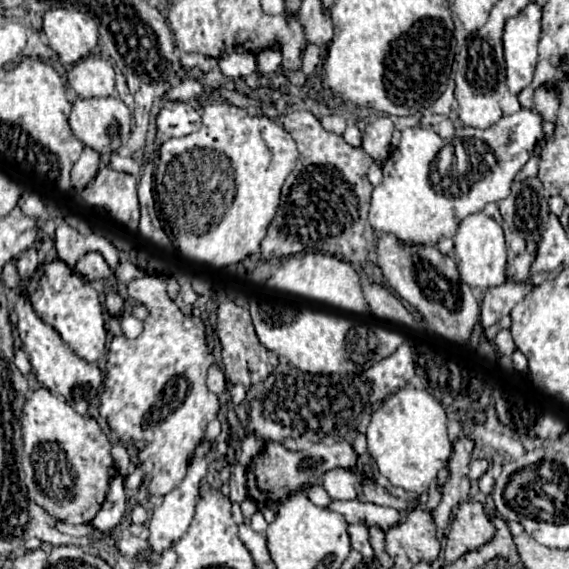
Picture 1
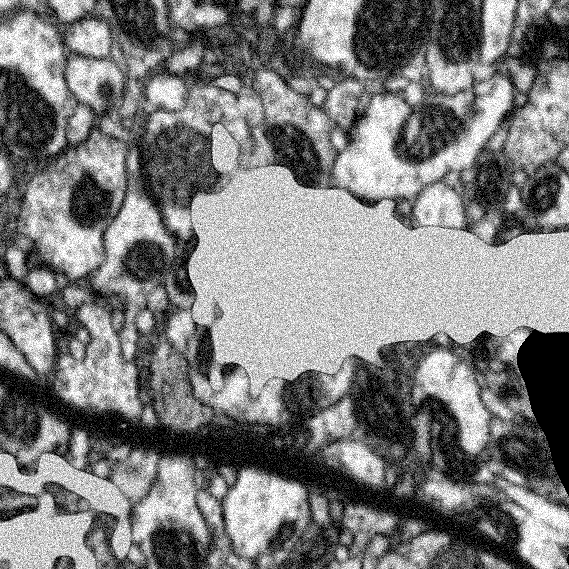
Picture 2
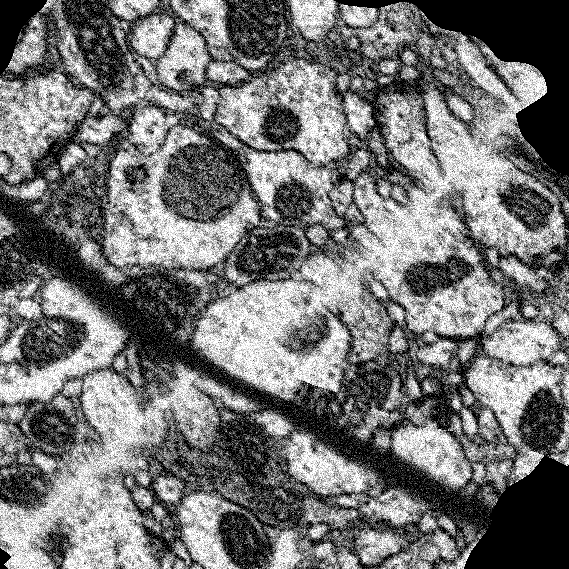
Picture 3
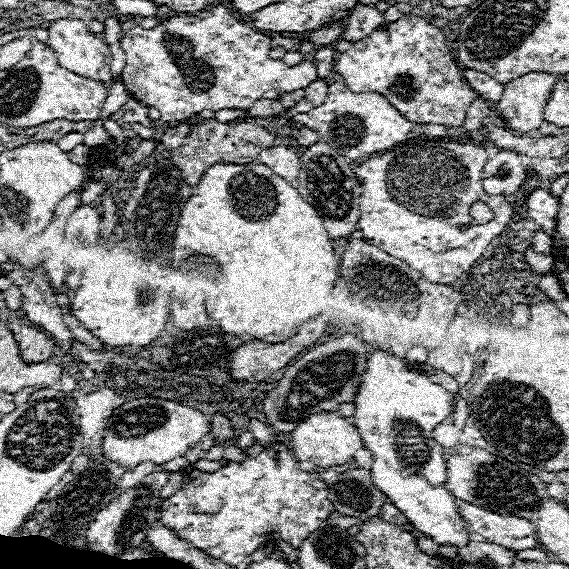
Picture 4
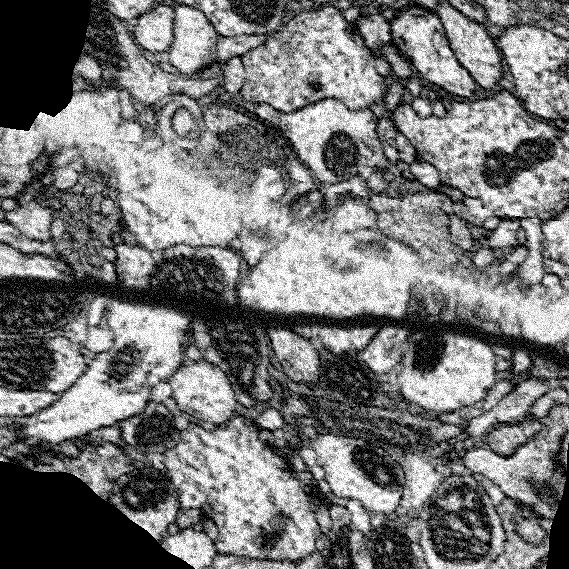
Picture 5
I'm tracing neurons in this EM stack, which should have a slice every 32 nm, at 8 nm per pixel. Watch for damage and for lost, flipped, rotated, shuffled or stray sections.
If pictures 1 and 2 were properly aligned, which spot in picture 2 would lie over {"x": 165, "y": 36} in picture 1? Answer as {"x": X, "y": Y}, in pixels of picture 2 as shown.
{"x": 163, "y": 9}

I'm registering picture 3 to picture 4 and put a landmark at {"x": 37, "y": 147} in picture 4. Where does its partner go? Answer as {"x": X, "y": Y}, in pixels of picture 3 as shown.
{"x": 452, "y": 438}

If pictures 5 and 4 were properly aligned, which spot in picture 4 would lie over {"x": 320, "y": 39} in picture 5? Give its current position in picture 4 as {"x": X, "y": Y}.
{"x": 413, "y": 48}

